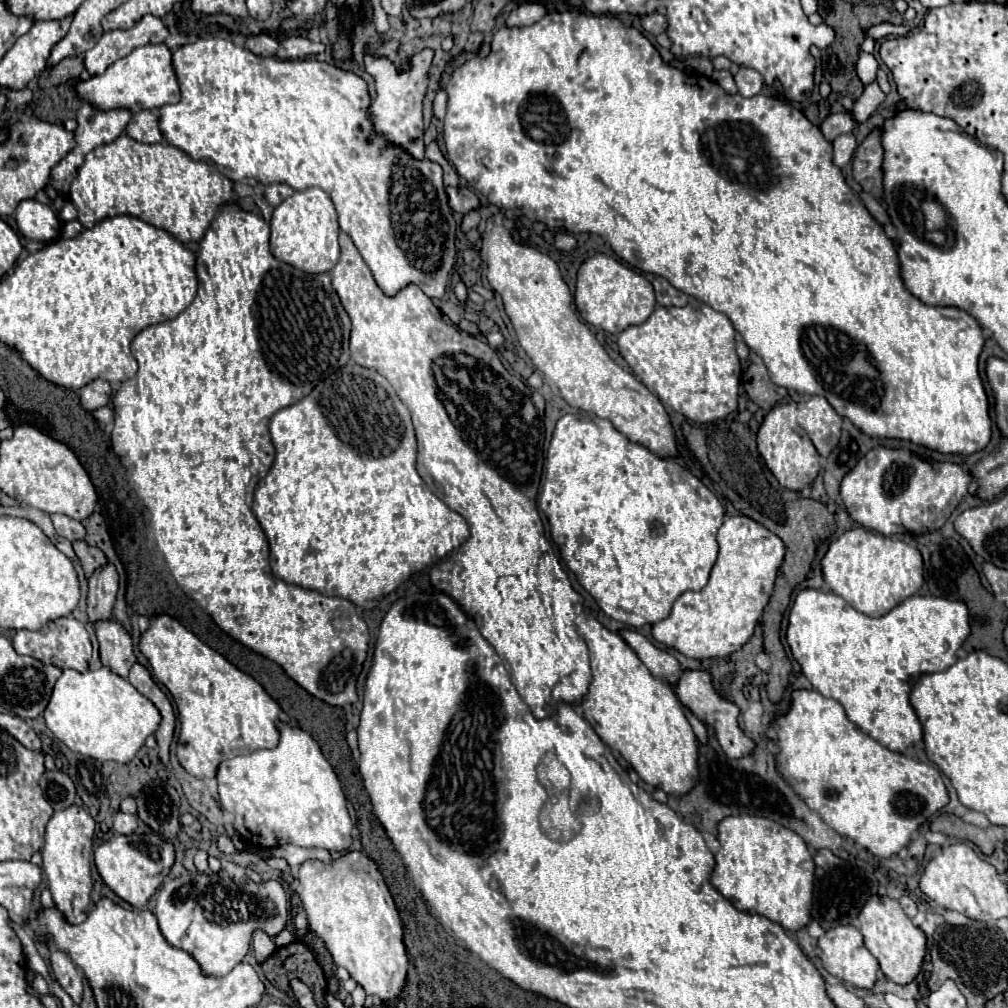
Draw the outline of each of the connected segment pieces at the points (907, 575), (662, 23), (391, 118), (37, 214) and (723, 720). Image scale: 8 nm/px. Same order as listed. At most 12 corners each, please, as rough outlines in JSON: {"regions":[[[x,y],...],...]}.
{"regions":[[[856,527],[822,559],[832,593],[882,617],[924,585],[918,549]],[[660,13],[642,17],[642,29],[660,35],[666,31],[666,17]],[[432,49],[398,73],[366,55],[374,131],[424,157],[422,99]],[[34,199],[18,205],[24,237],[42,243],[60,237],[62,223]],[[682,671],[678,701],[714,729],[730,759],[756,743],[738,725],[740,709],[708,671]]]}

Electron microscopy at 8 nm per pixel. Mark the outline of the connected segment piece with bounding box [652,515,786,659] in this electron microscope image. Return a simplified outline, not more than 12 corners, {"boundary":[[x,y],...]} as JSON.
{"boundary":[[746,515],[716,535],[702,591],[654,625],[686,657],[738,651],[754,635],[784,541]]}

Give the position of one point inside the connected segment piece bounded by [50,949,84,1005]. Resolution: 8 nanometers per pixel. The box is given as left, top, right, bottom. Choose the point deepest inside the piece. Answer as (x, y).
(66, 973)

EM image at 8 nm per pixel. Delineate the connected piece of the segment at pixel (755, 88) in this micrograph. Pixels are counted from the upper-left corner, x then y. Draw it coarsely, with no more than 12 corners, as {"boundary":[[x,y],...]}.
{"boundary":[[740,67],[734,75],[738,93],[754,97],[764,79],[758,71]]}

